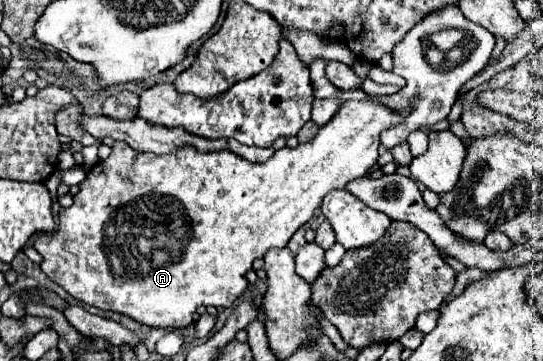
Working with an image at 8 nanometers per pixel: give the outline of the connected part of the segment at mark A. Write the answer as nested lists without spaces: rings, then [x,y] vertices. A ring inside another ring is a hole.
[[[367,96],[367,100],[353,100],[353,102],[343,102],[343,106],[337,110],[337,114],[325,124],[325,126],[321,126],[319,128],[319,132],[317,132],[317,136],[311,140],[311,142],[307,142],[307,144],[299,144],[297,148],[281,148],[281,150],[277,150],[267,162],[261,162],[261,164],[253,164],[253,162],[249,162],[249,160],[241,160],[241,156],[233,156],[233,152],[197,152],[195,148],[177,148],[177,152],[169,152],[169,154],[165,154],[165,156],[153,156],[151,152],[133,152],[133,148],[129,148],[129,144],[121,144],[119,140],[113,144],[113,152],[111,152],[111,156],[107,158],[107,160],[103,160],[103,162],[97,162],[89,172],[87,172],[87,178],[79,184],[79,192],[73,196],[73,206],[69,206],[69,208],[63,208],[61,212],[59,212],[59,224],[57,224],[57,230],[53,232],[53,234],[41,234],[39,238],[37,238],[37,242],[35,242],[35,250],[43,256],[43,262],[41,262],[41,270],[55,282],[55,284],[59,284],[61,288],[65,288],[73,298],[77,298],[77,300],[81,300],[81,302],[85,302],[85,304],[89,304],[89,306],[95,306],[95,308],[101,308],[101,310],[109,310],[109,312],[117,312],[117,314],[123,314],[123,316],[129,316],[129,318],[133,318],[135,322],[139,322],[139,324],[143,324],[143,326],[151,326],[151,328],[167,328],[167,330],[177,330],[177,328],[185,328],[185,326],[189,326],[191,324],[191,320],[193,320],[193,314],[201,308],[201,306],[213,306],[213,308],[229,308],[243,292],[245,292],[245,288],[247,288],[247,278],[245,278],[245,274],[249,272],[249,268],[251,268],[251,264],[253,264],[253,260],[255,258],[263,258],[265,256],[265,252],[267,250],[271,250],[271,248],[285,248],[287,246],[287,242],[291,240],[291,236],[305,224],[305,222],[309,222],[311,220],[311,216],[313,216],[313,212],[321,206],[321,202],[323,202],[323,198],[329,194],[329,192],[333,192],[333,190],[345,190],[347,188],[347,184],[351,182],[351,180],[357,180],[357,178],[361,178],[361,176],[365,176],[373,166],[375,166],[375,162],[377,162],[378,147],[380,145],[380,134],[383,130],[387,130],[387,128],[391,128],[391,126],[397,126],[411,110],[413,110],[413,106],[409,106],[409,108],[403,108],[403,110],[389,110],[385,104],[381,104],[379,100],[375,100],[377,96]]]

